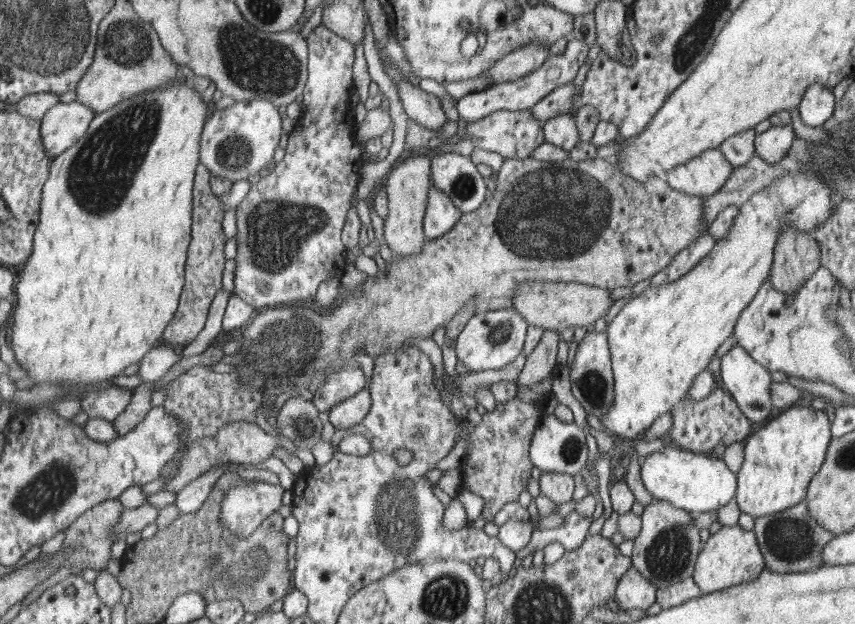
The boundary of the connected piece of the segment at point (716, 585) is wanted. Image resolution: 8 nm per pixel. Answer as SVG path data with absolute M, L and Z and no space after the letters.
M740 525L724 526L716 533L711 534L704 545L704 550L699 554L698 562L695 565L695 572L692 573L694 582L703 593L713 593L733 586L754 581L764 568L763 554L756 544L754 531L746 532Z

